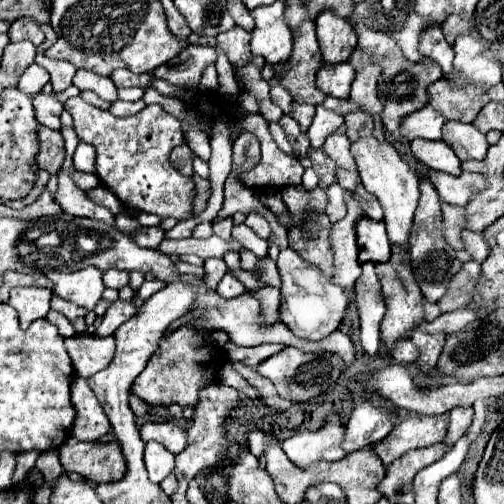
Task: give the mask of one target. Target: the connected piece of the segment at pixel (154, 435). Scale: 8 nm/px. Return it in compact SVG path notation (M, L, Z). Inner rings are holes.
M146 422L140 428L140 436L144 442L160 442L172 454L178 454L186 448L186 432L172 422Z

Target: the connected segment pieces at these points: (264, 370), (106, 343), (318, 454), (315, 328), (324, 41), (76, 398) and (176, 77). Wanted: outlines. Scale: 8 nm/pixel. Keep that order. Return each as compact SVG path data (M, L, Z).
M284 348L278 354L266 358L264 362L258 364L260 376L270 378L272 384L276 386L278 394L290 402L308 402L308 400L324 394L332 384L336 384L342 370L344 370L344 360L334 354L328 354L328 352L308 354L308 352L300 352L296 348Z
M82 334L66 340L66 350L72 358L74 370L84 378L106 368L114 358L115 347L114 336L94 338L90 334Z
M330 414L322 428L314 432L298 432L282 442L282 450L286 456L300 468L306 468L308 464L326 460L336 462L346 456L342 448L344 440L344 426L340 422L338 414Z
M286 248L280 252L278 260L278 272L282 278L282 300L280 300L280 320L300 338L308 340L320 340L328 334L332 334L346 312L348 306L348 294L330 282L316 266L302 260L292 248Z
M330 10L316 18L316 36L324 64L346 62L356 48L354 26Z
M76 378L72 384L72 404L78 412L72 436L82 442L96 442L100 436L104 436L108 428L108 418L104 416L104 410L94 394L90 394L90 386L84 378Z
M190 46L184 48L184 52L180 52L180 56L170 60L168 64L158 66L154 70L154 76L186 90L198 88L204 68L215 64L216 60L217 53L214 47Z

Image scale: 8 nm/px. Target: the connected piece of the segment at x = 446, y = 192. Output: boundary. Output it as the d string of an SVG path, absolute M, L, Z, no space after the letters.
M428 170L424 178L428 178L436 186L444 202L456 204L456 206L466 206L470 198L484 188L484 176L472 174L472 172L462 172L462 176L456 178L452 174Z

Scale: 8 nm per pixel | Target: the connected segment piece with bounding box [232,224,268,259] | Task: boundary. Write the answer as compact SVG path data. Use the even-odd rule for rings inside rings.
M246 224L234 226L234 228L232 228L232 236L234 236L236 240L240 240L240 244L242 244L245 249L256 254L257 258L263 259L268 255L268 241L258 237Z

